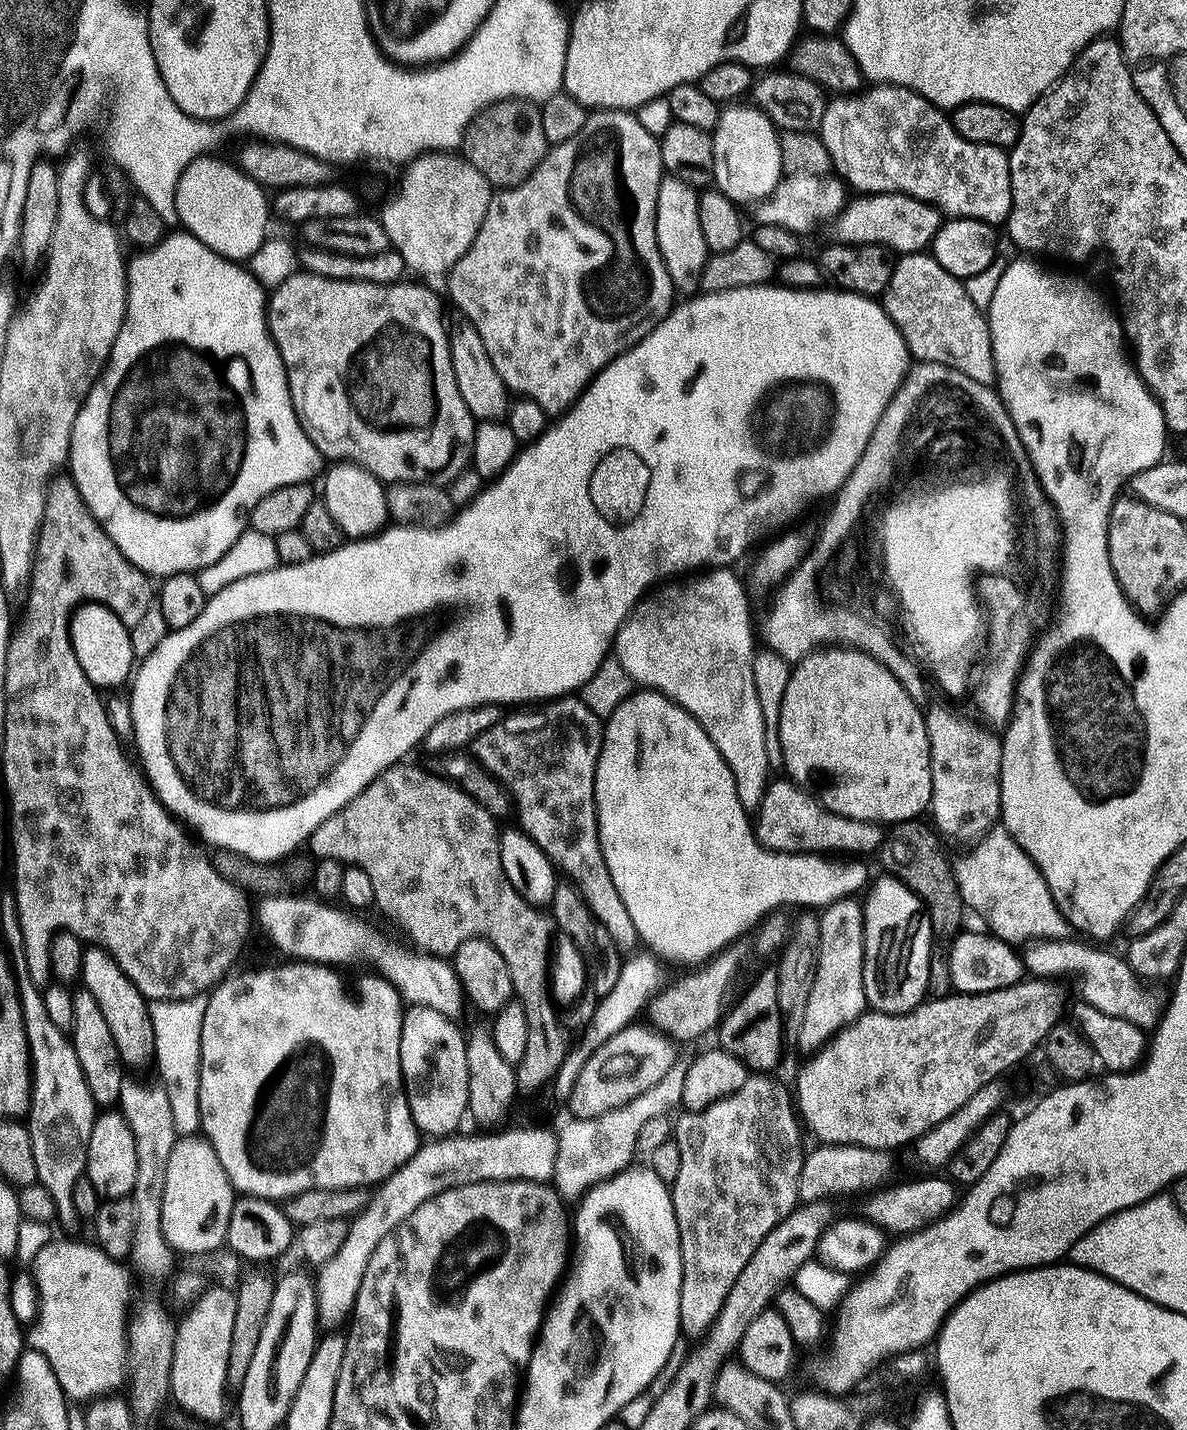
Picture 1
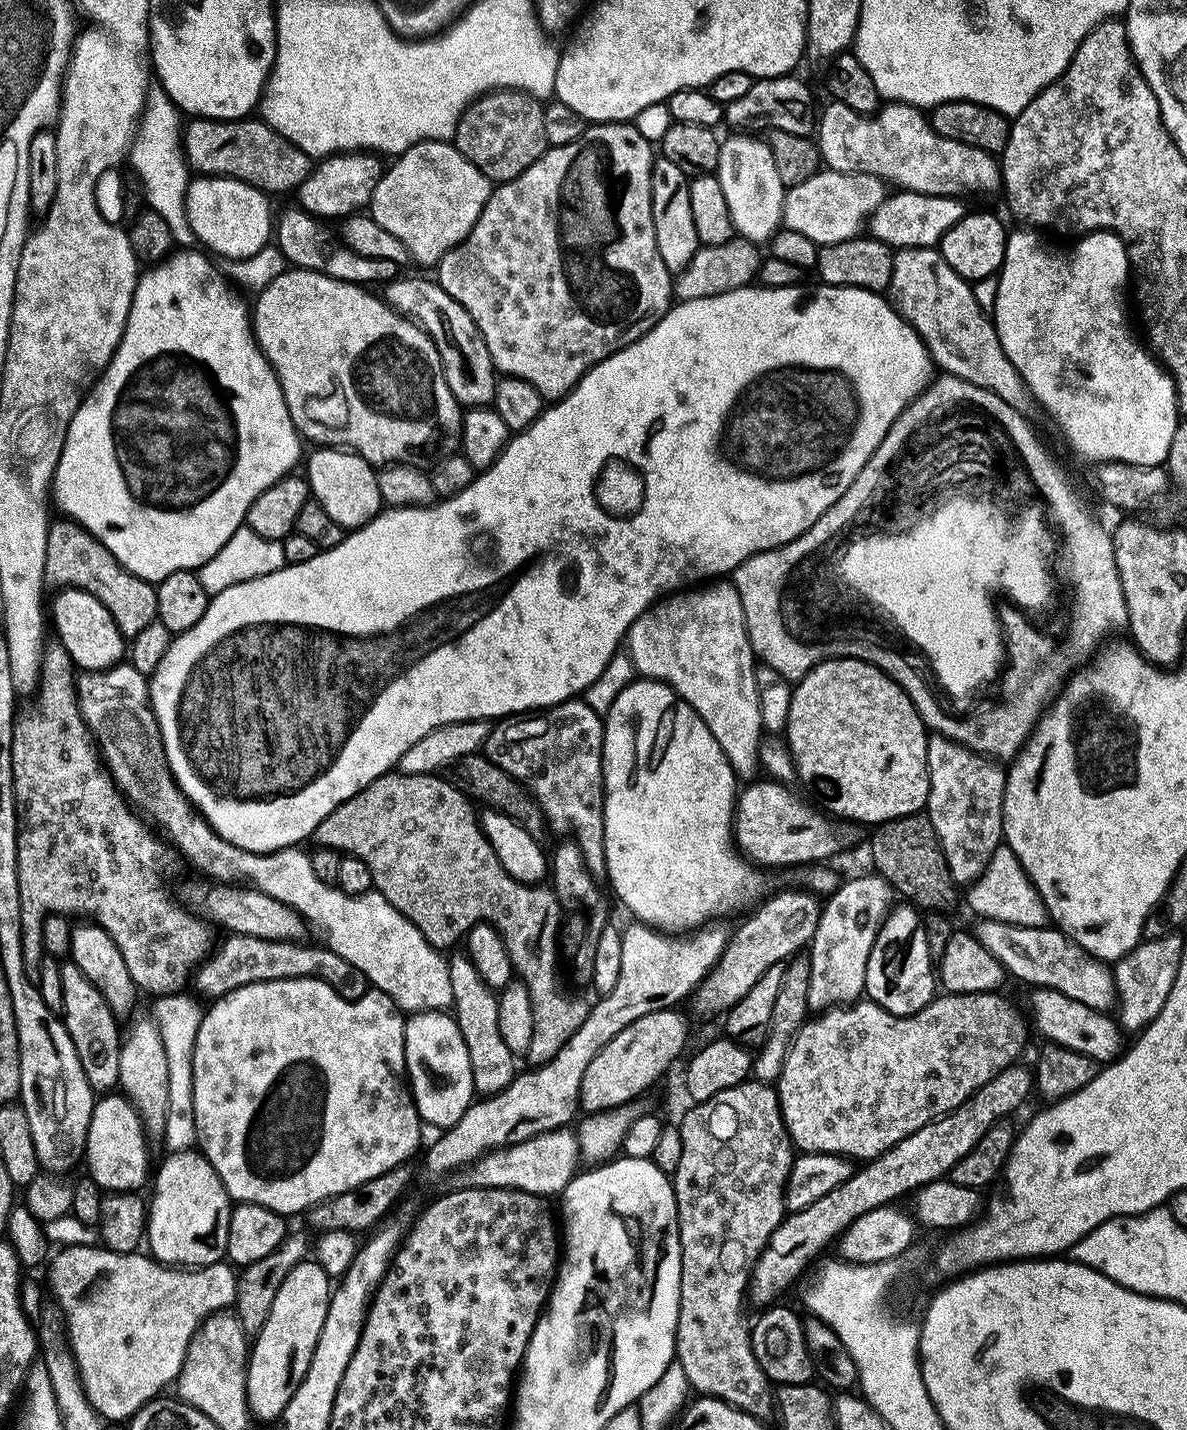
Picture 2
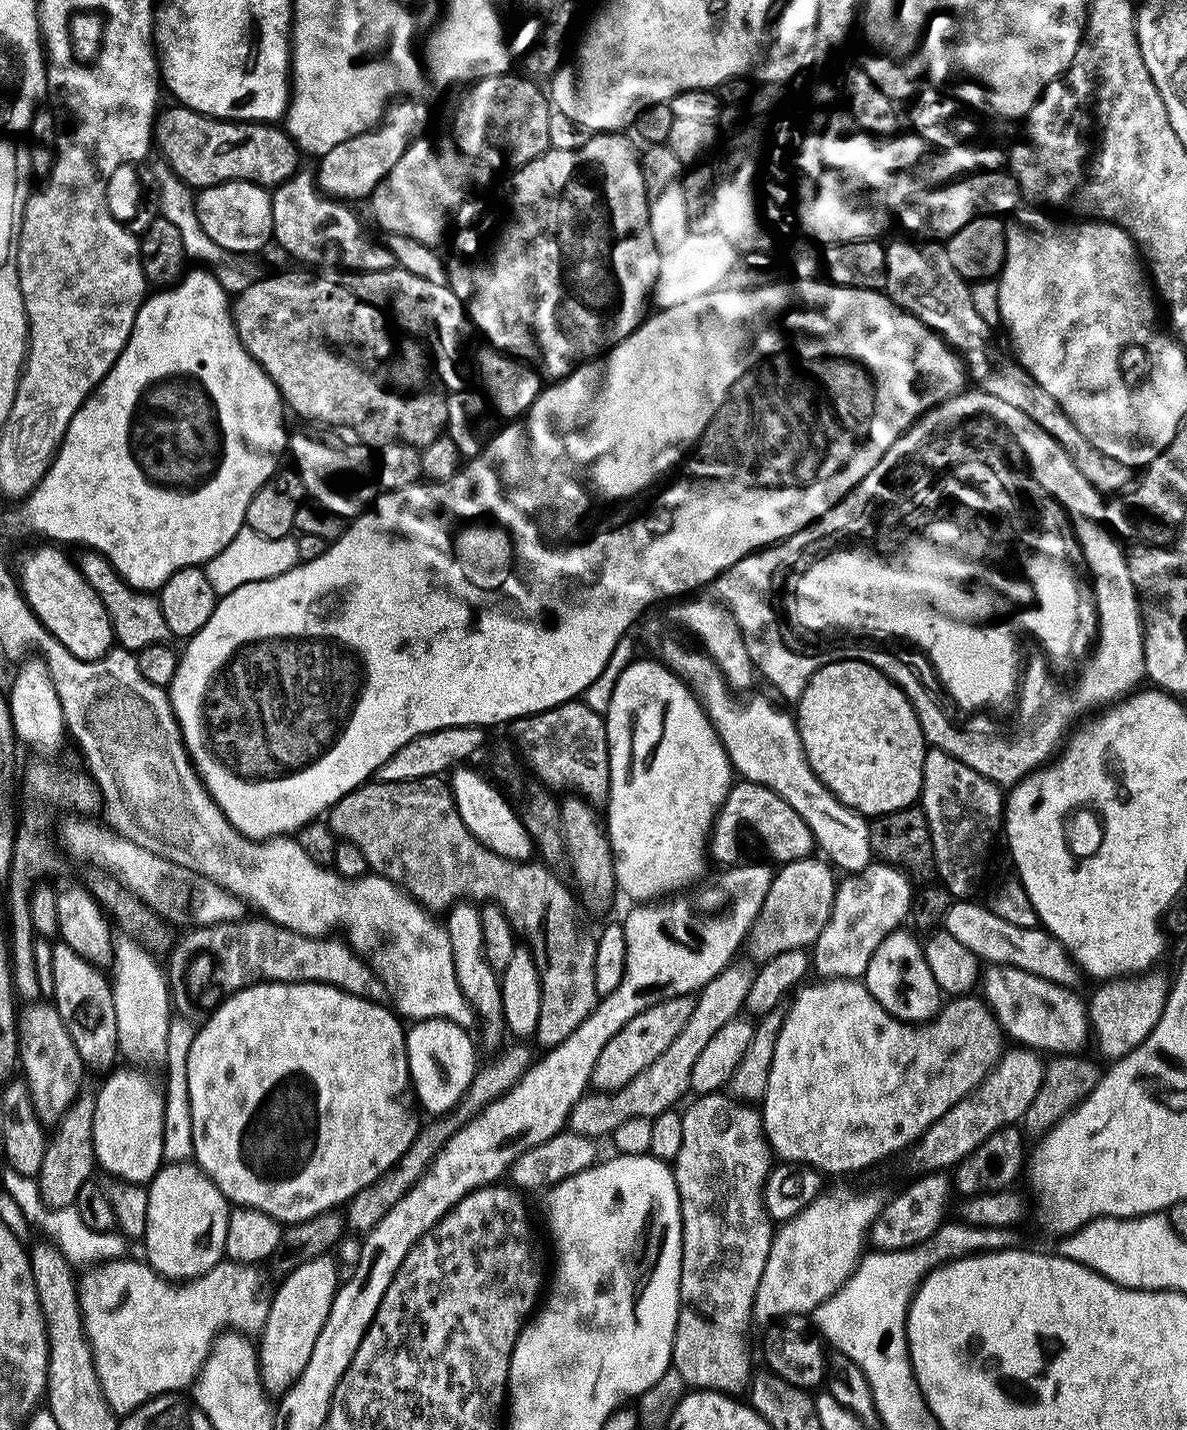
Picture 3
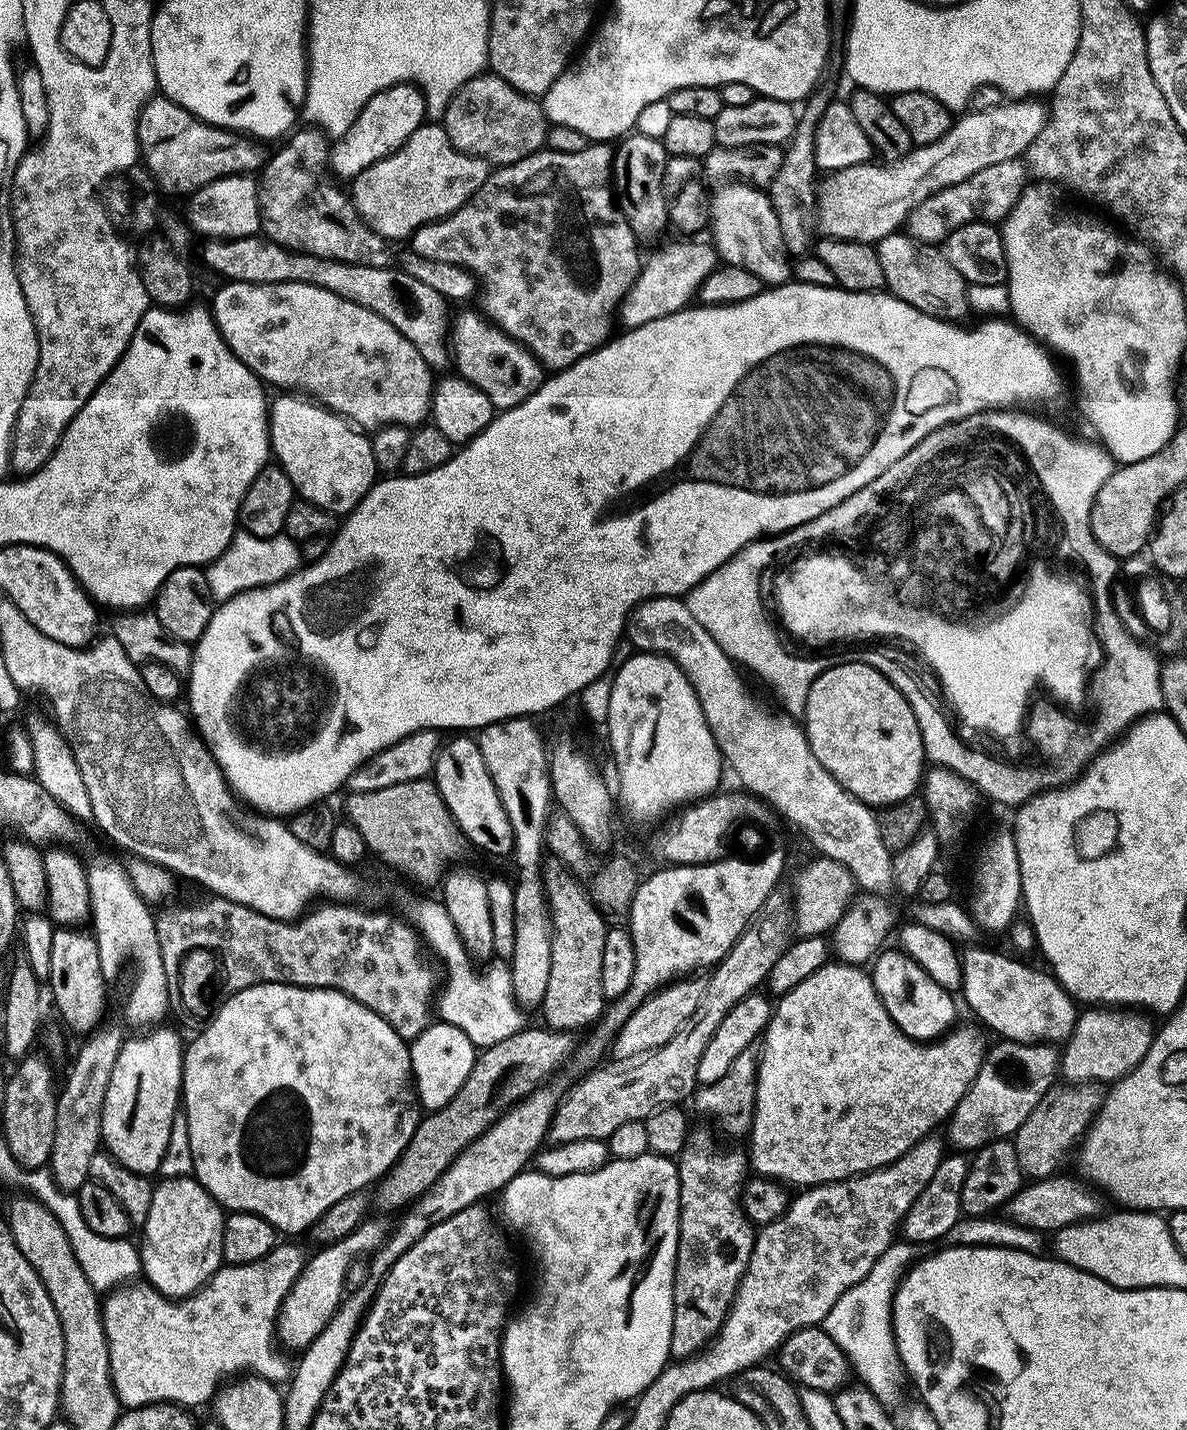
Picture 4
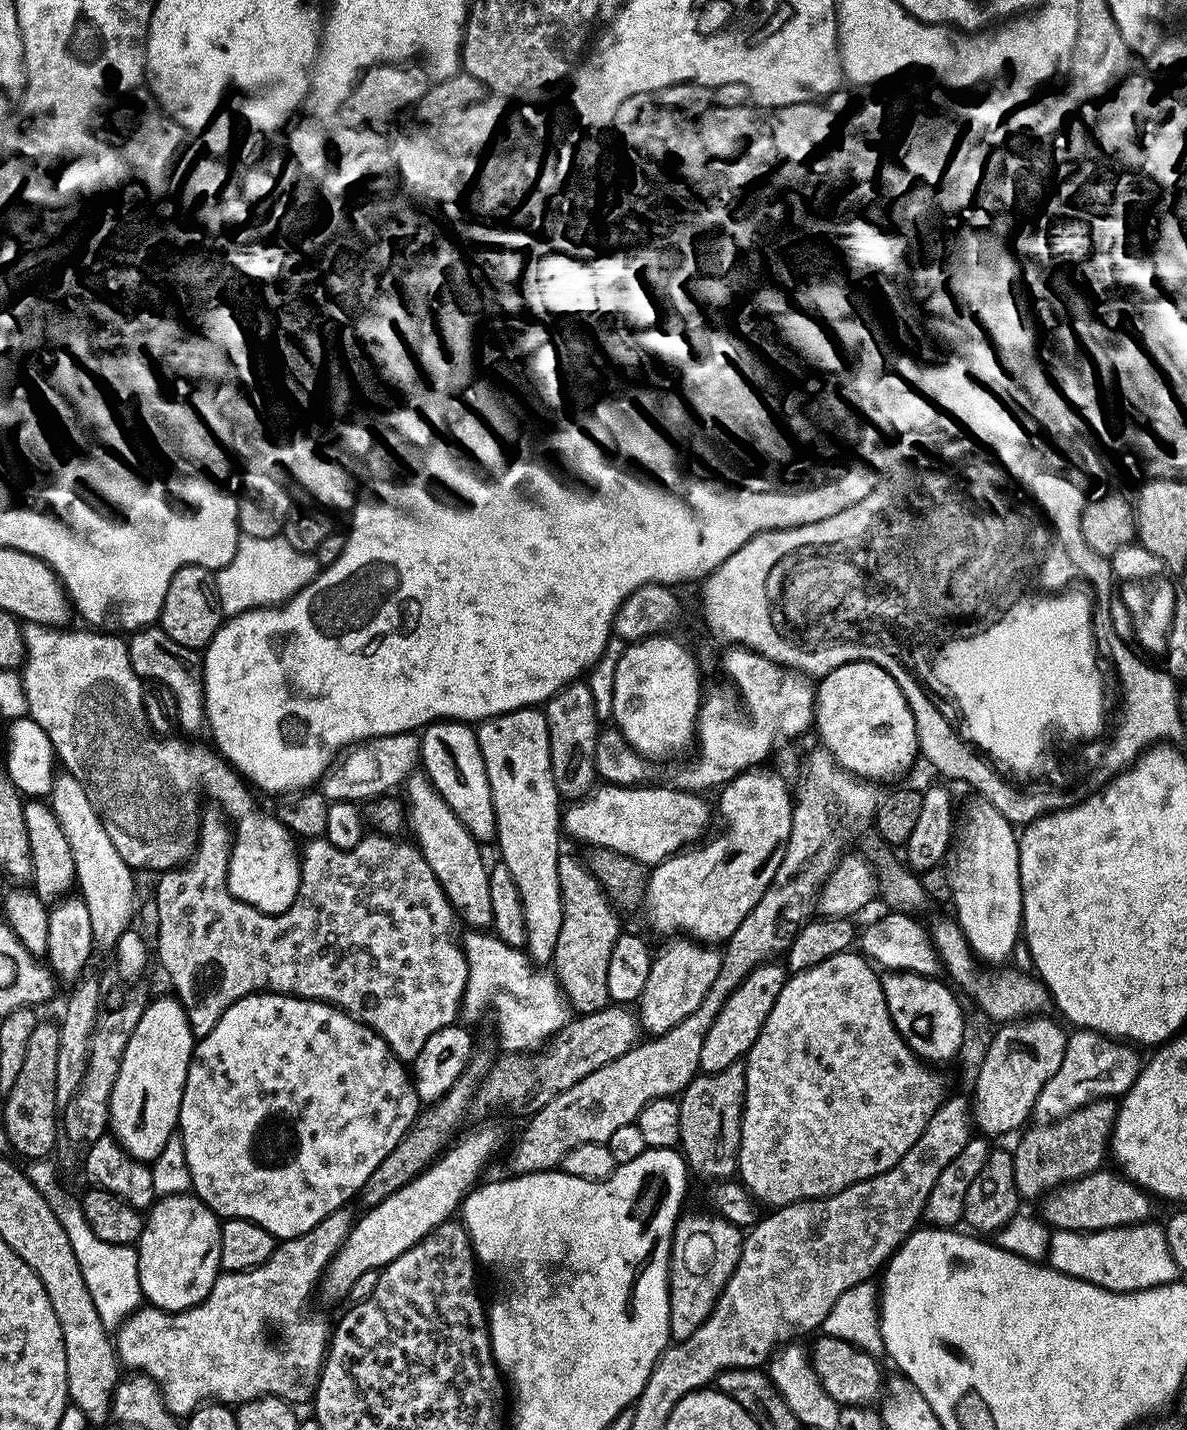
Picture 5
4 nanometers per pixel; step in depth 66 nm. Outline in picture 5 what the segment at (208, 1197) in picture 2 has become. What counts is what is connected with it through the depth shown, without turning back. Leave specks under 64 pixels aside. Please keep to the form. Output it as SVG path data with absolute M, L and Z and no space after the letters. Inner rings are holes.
M189 1194L187 1196L166 1196L157 1199L156 1203L152 1205L150 1211L147 1213L144 1233L138 1245L141 1290L143 1292L143 1299L147 1301L151 1307L161 1308L163 1312L188 1312L191 1308L198 1307L198 1305L212 1293L217 1280L219 1280L222 1275L222 1269L220 1267L220 1243L222 1242L222 1234L220 1233L221 1227L221 1217L207 1208L200 1200L200 1197L195 1194Z

